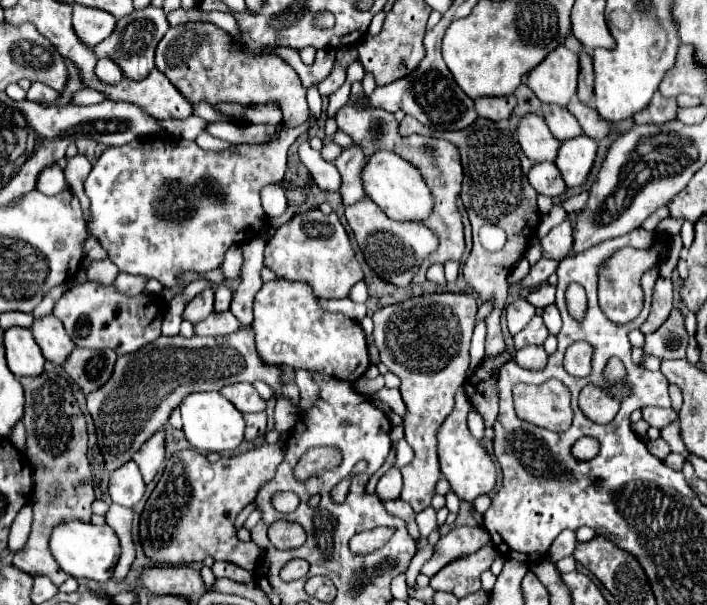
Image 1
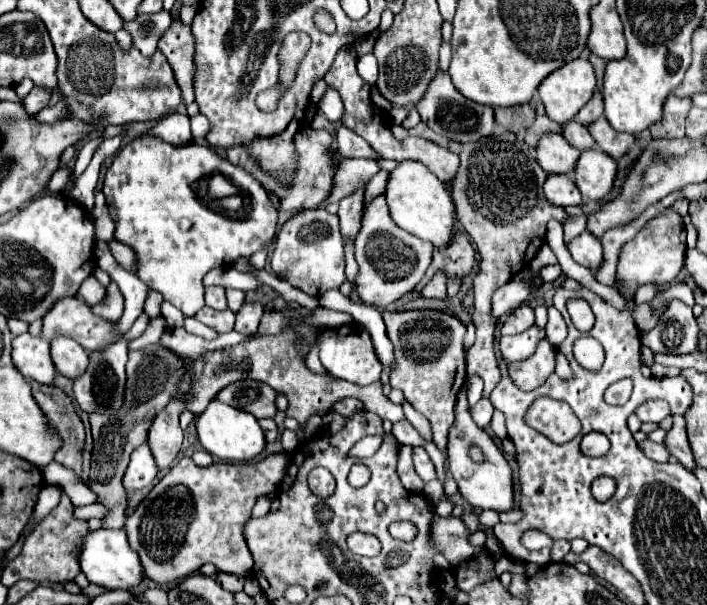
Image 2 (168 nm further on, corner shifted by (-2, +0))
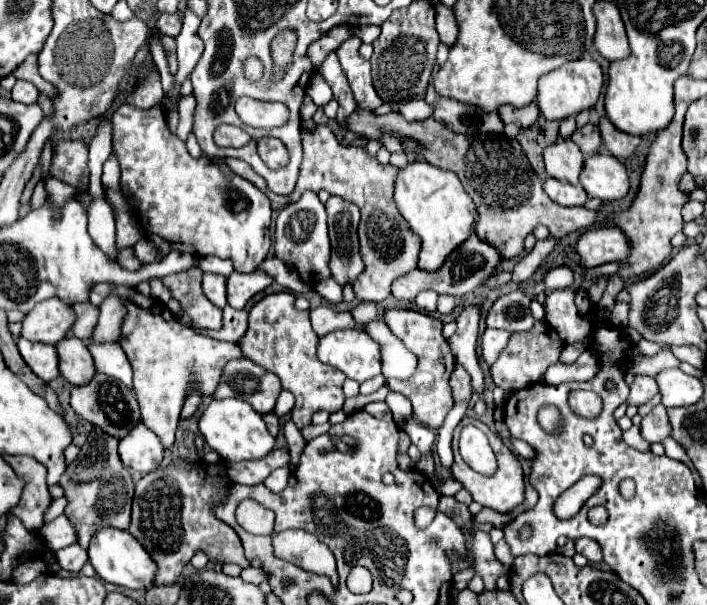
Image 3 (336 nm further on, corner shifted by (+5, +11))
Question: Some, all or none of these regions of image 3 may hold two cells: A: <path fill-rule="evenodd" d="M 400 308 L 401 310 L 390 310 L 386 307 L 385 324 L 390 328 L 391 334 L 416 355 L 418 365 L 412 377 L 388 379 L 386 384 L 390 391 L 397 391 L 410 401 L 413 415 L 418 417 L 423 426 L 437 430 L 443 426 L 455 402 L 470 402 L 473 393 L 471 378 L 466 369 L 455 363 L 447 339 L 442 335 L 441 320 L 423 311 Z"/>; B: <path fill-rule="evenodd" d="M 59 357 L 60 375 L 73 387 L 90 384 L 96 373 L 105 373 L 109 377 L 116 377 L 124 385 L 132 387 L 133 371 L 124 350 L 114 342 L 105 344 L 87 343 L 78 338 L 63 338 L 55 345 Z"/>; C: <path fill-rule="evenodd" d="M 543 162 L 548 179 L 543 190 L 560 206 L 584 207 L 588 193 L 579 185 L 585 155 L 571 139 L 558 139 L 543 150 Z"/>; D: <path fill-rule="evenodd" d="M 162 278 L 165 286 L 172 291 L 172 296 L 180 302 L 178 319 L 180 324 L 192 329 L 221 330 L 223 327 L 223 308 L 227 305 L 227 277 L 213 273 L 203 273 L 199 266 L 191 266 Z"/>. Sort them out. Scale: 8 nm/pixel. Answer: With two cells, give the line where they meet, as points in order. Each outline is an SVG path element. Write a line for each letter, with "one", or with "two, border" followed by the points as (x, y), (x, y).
A: two, border (457, 366), (451, 372), (448, 381), (451, 396), (455, 401)
B: two, border (88, 344), (87, 348), (91, 353), (97, 372)
C: two, border (548, 177), (554, 177), (561, 181), (568, 181), (578, 185)
D: two, border (203, 273), (201, 279), (203, 293), (222, 309)

